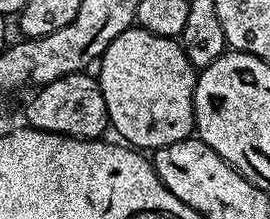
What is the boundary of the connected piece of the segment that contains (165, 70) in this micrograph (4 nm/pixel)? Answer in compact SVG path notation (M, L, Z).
M133 25L118 37L114 37L114 41L110 41L110 45L99 60L99 67L98 78L102 93L106 97L111 130L113 132L116 130L125 144L136 149L145 149L144 147L155 149L168 147L171 143L187 139L193 134L192 95L196 91L198 71L190 65L186 53L176 39L167 39Z

